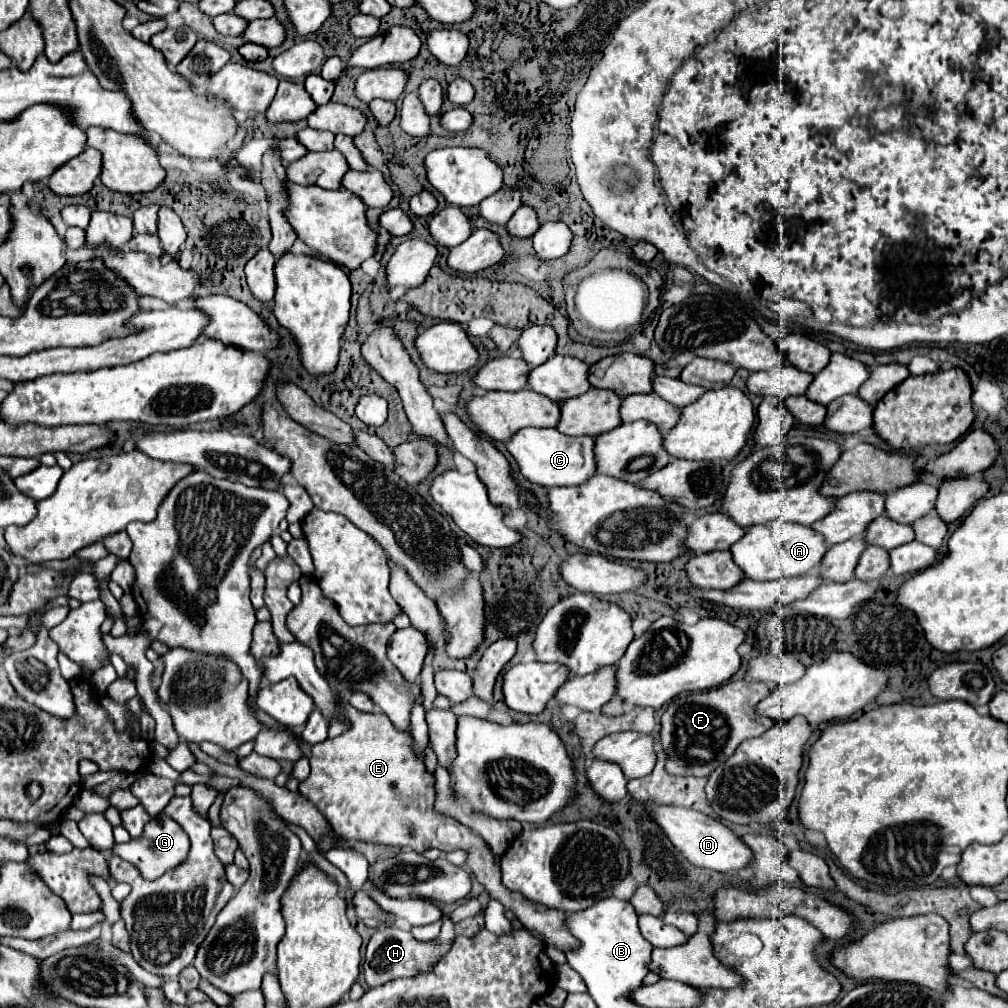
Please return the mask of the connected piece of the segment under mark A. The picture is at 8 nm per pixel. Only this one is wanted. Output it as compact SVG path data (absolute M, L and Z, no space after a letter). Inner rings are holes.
M775 520L747 528L745 536L731 546L731 556L733 562L743 570L747 580L781 580L815 572L825 550L827 546L823 542L823 536L811 532L811 526Z

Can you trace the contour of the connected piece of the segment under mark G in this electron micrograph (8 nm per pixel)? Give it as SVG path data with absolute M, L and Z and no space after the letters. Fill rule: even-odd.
M159 816L145 826L145 832L141 838L129 840L127 844L115 844L111 854L131 862L145 880L155 880L155 878L163 876L165 870L171 870L171 868L179 866L181 862L185 862L185 858L187 858L187 834L171 818Z

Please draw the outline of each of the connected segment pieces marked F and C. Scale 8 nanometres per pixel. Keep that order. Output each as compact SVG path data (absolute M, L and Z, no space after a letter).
M735 680L719 688L681 694L661 716L661 748L669 760L665 760L665 770L671 776L695 776L707 778L719 764L733 756L735 748L747 740L761 736L773 722L769 718L755 716L755 704L769 694L767 684Z
M521 428L509 442L507 450L517 460L521 474L539 486L579 486L595 474L595 440L591 436L565 436L555 428Z

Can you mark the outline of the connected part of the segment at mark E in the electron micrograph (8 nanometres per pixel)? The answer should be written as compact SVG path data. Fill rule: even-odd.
M339 696L339 708L345 710L343 716L351 720L351 728L333 740L311 746L311 774L299 784L299 792L315 804L333 830L349 842L379 842L411 848L419 854L429 848L439 848L441 852L463 848L469 854L467 866L477 880L485 886L491 898L515 912L525 928L537 930L545 936L549 946L555 946L561 952L577 948L577 940L563 926L563 912L543 908L541 904L525 900L517 892L509 892L501 884L501 870L495 864L489 846L475 832L467 830L467 826L433 810L435 778L427 772L425 762L411 752L409 734L399 732L385 714L359 712L343 696Z

